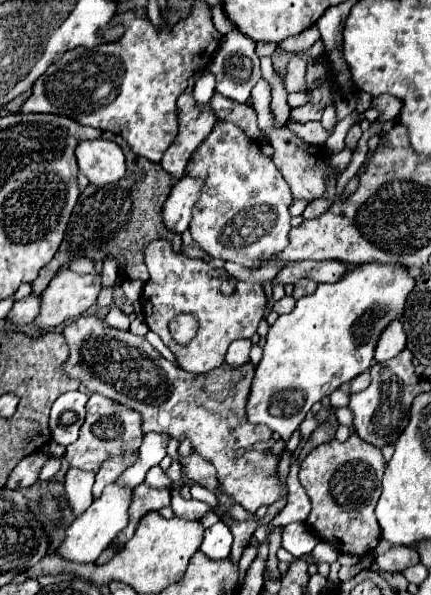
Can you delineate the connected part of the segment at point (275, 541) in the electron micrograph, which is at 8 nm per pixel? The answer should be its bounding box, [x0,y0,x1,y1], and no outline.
[269,526,281,576]

